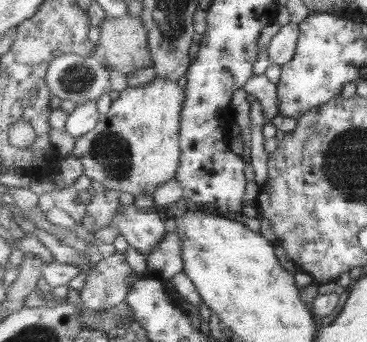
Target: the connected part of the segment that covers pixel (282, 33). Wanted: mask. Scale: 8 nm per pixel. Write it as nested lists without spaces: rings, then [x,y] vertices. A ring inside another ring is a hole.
[[[289,22],[281,27],[267,48],[269,62],[279,66],[289,63],[297,53],[300,33],[300,24],[297,23]]]

